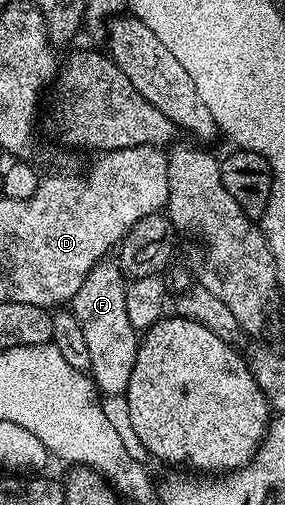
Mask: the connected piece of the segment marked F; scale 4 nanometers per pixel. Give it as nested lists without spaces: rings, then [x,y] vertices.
[[[101,260],[94,269],[88,273],[86,280],[82,280],[82,288],[73,296],[70,311],[81,326],[83,339],[87,343],[90,354],[88,370],[90,377],[101,395],[123,395],[130,384],[130,372],[134,372],[134,360],[138,345],[138,331],[130,324],[126,317],[126,275],[115,261]]]

